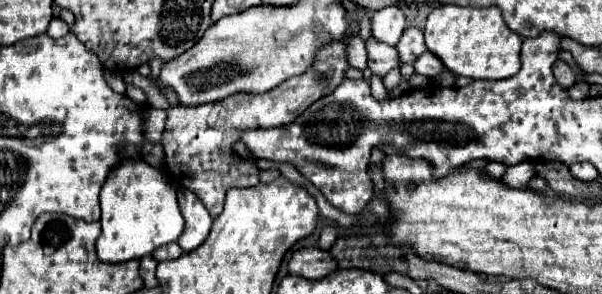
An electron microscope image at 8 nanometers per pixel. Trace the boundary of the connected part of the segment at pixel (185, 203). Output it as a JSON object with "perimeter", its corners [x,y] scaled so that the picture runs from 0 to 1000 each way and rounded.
{"perimeter":[[[311,643],[294,650],[294,690],[307,745],[307,786],[294,813],[294,827],[307,861],[314,861],[314,854],[324,854],[344,813],[354,738],[341,718],[341,697]]]}

